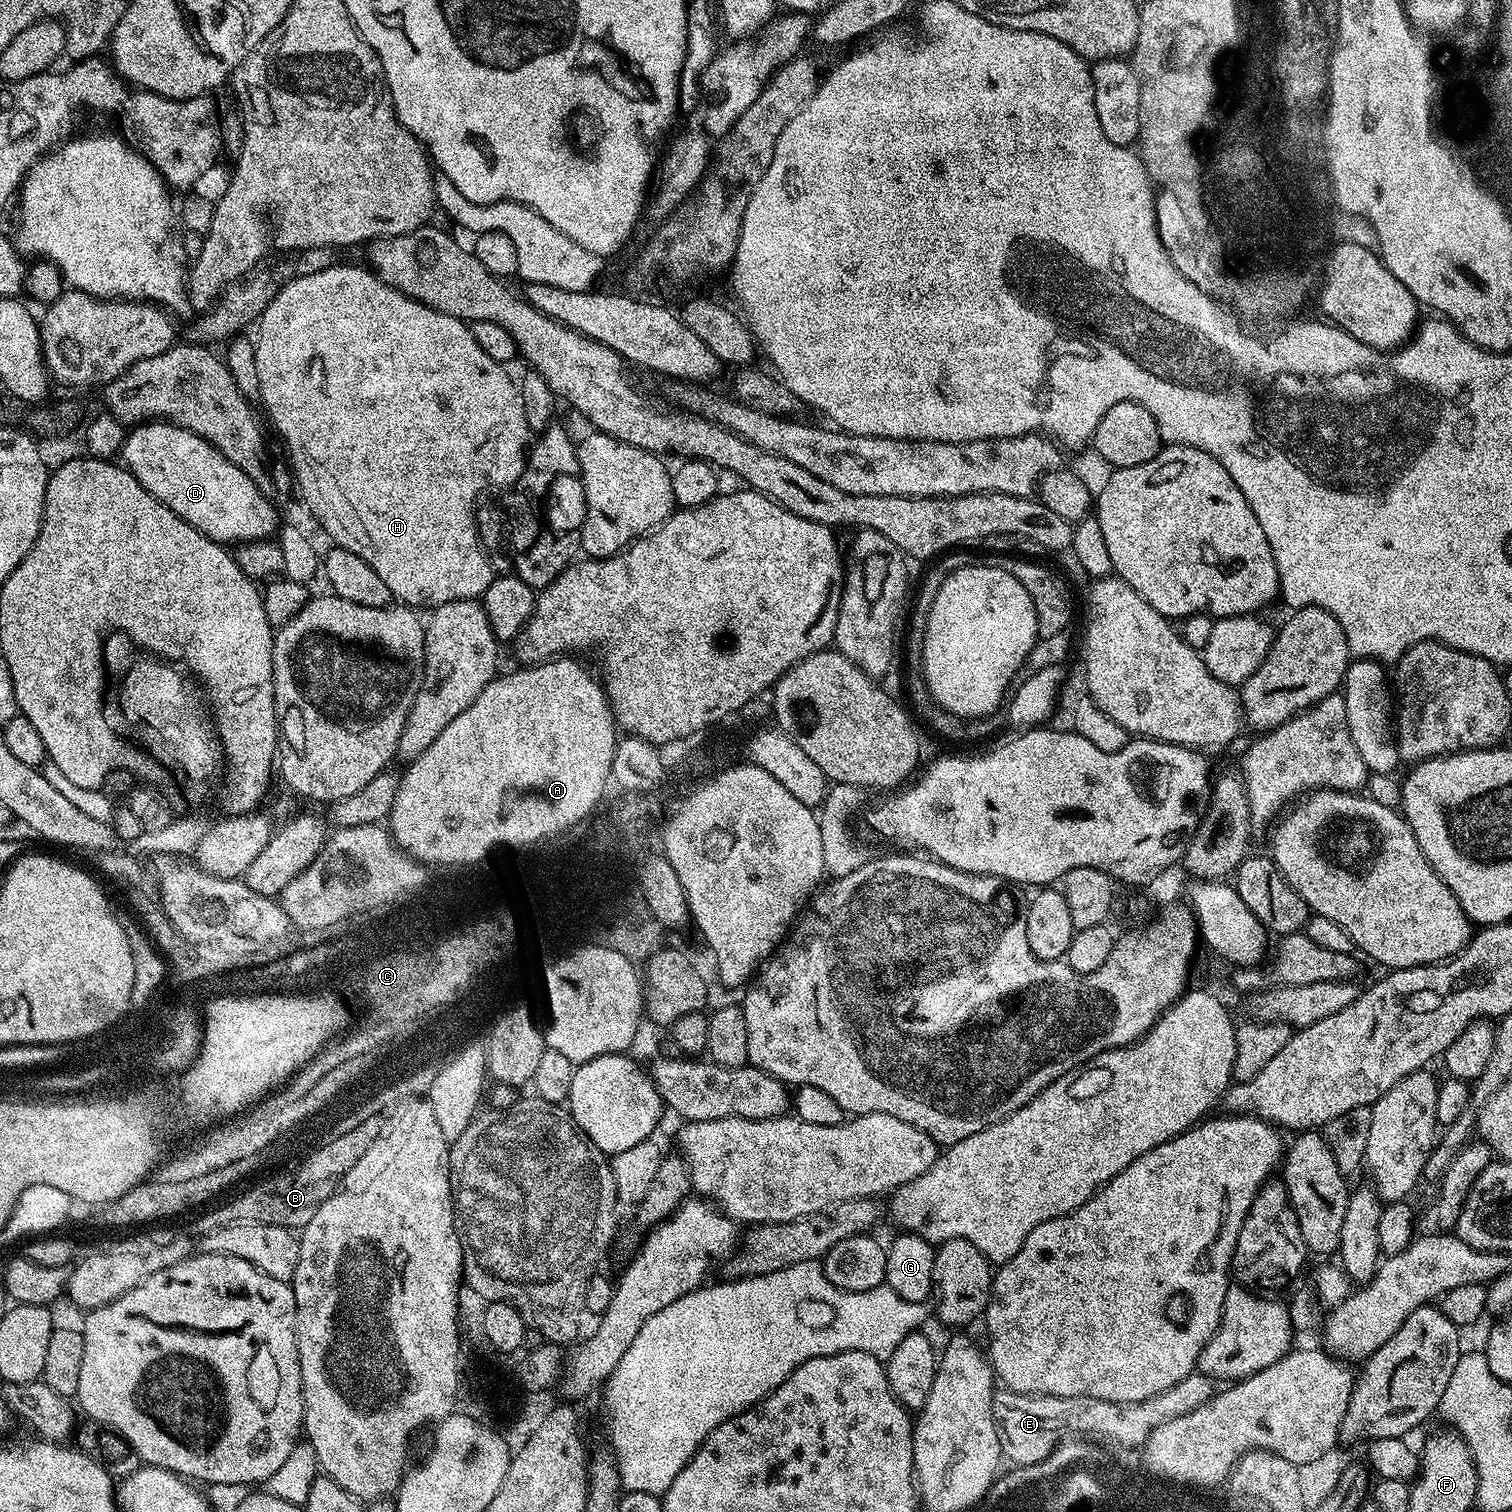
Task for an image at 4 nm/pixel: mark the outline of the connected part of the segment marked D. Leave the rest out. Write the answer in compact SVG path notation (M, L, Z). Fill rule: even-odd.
M145 422L135 425L124 437L123 456L128 471L148 493L174 510L178 518L194 526L194 530L217 540L219 544L235 546L251 540L267 540L275 537L281 527L282 520L276 517L277 505L268 500L258 486L254 486L248 475L238 470L238 466L234 466L234 462L226 459L210 442L190 430L179 428L177 424Z

